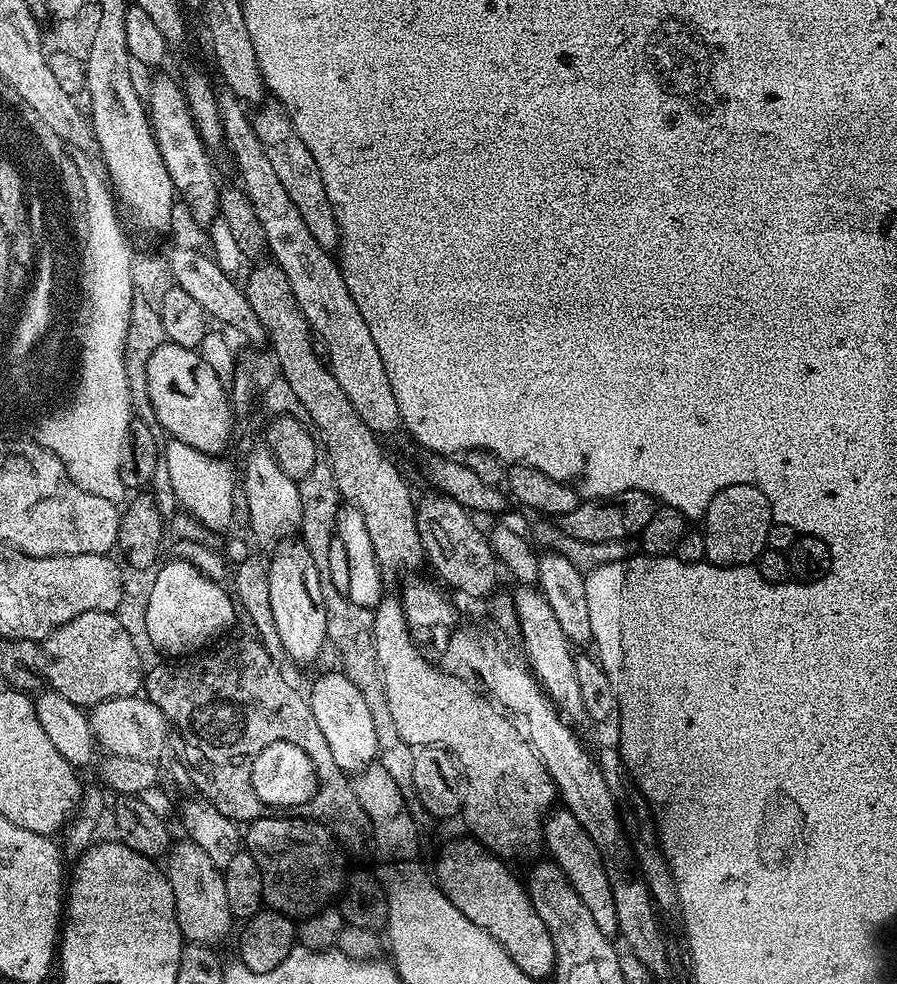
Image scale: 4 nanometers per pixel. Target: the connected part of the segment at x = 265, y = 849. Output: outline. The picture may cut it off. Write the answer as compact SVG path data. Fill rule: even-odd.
M265 814L246 828L246 851L261 874L263 903L285 914L308 914L319 909L340 887L345 887L342 849L323 824L307 818L287 820L287 815Z

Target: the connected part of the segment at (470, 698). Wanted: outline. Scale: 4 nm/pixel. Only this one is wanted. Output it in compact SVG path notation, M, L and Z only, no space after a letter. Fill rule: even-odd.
M382 599L374 613L373 624L378 624L378 636L372 638L384 675L390 714L394 714L398 734L402 734L407 744L420 750L460 749L466 772L465 785L472 780L472 776L492 780L492 784L469 784L466 790L484 792L480 798L490 798L490 792L498 792L498 808L540 808L536 812L536 824L532 830L543 833L545 821L557 803L558 793L550 774L522 735L521 729L516 729L511 724L513 721L487 695L481 694L475 687L472 689L467 679L442 671L420 651L412 640L404 617L404 605L399 599ZM388 650L396 650L396 672L388 672ZM472 756L476 756L476 760L472 760ZM472 764L484 764L488 772L480 772L480 768L472 772Z

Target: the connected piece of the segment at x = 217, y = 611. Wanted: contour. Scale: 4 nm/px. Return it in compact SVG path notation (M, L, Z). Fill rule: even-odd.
M174 560L157 569L157 574L144 600L146 630L159 653L172 655L176 642L204 642L221 637L234 620L235 601L214 581L204 576L194 565Z

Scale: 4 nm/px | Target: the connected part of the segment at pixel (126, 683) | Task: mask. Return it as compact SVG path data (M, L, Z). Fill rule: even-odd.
M87 612L55 628L43 641L46 680L51 691L70 702L91 706L119 696L135 696L142 688L142 661L116 612Z

